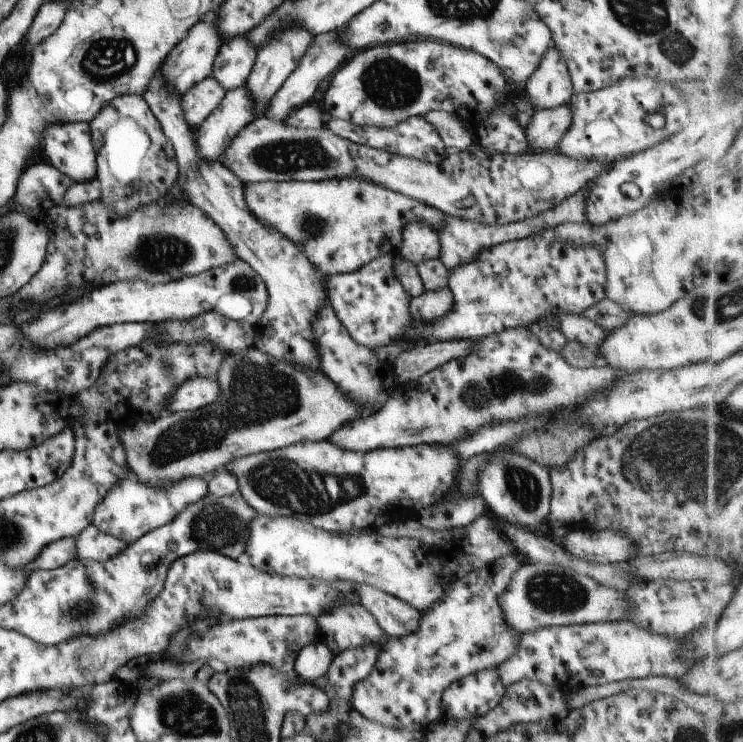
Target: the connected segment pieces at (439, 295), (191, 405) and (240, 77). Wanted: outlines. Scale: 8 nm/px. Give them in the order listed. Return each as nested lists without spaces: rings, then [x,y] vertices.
[[[447,286],[436,291],[427,291],[411,297],[408,311],[413,321],[431,323],[446,315],[454,306],[451,291]]]
[[[193,377],[182,382],[170,395],[168,412],[202,409],[219,396],[219,385],[215,379]]]
[[[245,35],[225,39],[212,64],[210,76],[228,90],[245,86],[251,72],[257,49]]]

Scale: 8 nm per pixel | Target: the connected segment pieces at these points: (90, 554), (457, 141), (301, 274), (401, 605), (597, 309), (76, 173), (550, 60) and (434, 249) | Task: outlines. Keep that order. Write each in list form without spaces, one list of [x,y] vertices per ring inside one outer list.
[[[89,523],[89,526],[76,536],[75,546],[77,559],[84,562],[105,562],[121,552],[127,543],[97,530]]]
[[[433,110],[421,116],[439,133],[445,147],[453,146],[460,151],[471,148],[474,138],[463,128],[454,114]]]
[[[159,69],[154,72],[141,95],[174,150],[179,170],[175,182],[177,188],[193,206],[201,208],[217,224],[238,258],[246,262],[266,286],[268,301],[257,320],[253,346],[273,358],[285,362],[289,360],[289,363],[305,366],[309,370],[319,370],[319,354],[313,342],[312,324],[318,311],[324,306],[325,285],[322,272],[307,260],[301,248],[287,242],[283,235],[263,226],[247,212],[241,182],[227,168],[223,168],[215,160],[201,160],[197,156],[197,145],[193,142],[194,132],[185,120],[182,98],[163,78]]]
[[[355,585],[360,605],[373,616],[381,630],[388,637],[406,637],[418,629],[420,614],[406,602],[367,585]]]
[[[607,297],[586,308],[581,315],[598,324],[605,332],[618,329],[633,316],[623,305]]]
[[[56,122],[44,126],[41,133],[43,158],[75,183],[90,181],[96,175],[95,149],[90,139],[90,126],[86,122]]]
[[[553,46],[545,51],[539,64],[524,84],[524,92],[535,110],[550,109],[570,102],[574,93],[562,54]]]
[[[416,221],[406,225],[402,232],[402,246],[398,254],[412,265],[418,265],[429,259],[439,259],[440,242],[436,232]]]

